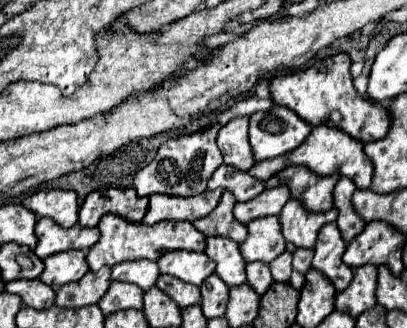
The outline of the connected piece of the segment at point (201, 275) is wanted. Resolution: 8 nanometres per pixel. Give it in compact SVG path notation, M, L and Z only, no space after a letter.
M186 250L162 254L162 258L158 258L158 266L162 274L176 276L196 286L200 286L214 272L214 262L204 252Z

